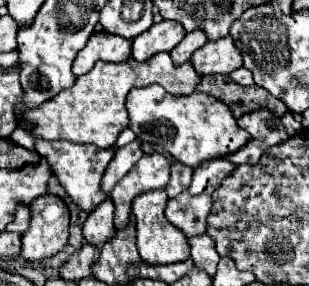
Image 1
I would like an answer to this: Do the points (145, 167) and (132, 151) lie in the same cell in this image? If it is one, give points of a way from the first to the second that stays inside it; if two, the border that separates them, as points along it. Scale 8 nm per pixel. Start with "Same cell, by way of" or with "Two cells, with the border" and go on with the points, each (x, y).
Two cells, with the border (109, 196), (114, 186), (128, 174), (132, 166), (135, 166), (136, 162), (145, 153)

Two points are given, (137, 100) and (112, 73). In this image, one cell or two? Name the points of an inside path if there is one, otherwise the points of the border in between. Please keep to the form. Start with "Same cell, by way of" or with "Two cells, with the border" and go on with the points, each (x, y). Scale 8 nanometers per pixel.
Two cells, with the border (129, 127), (130, 119), (125, 103), (130, 90), (137, 87), (151, 86), (156, 83), (157, 85), (162, 85), (169, 93), (177, 95)

